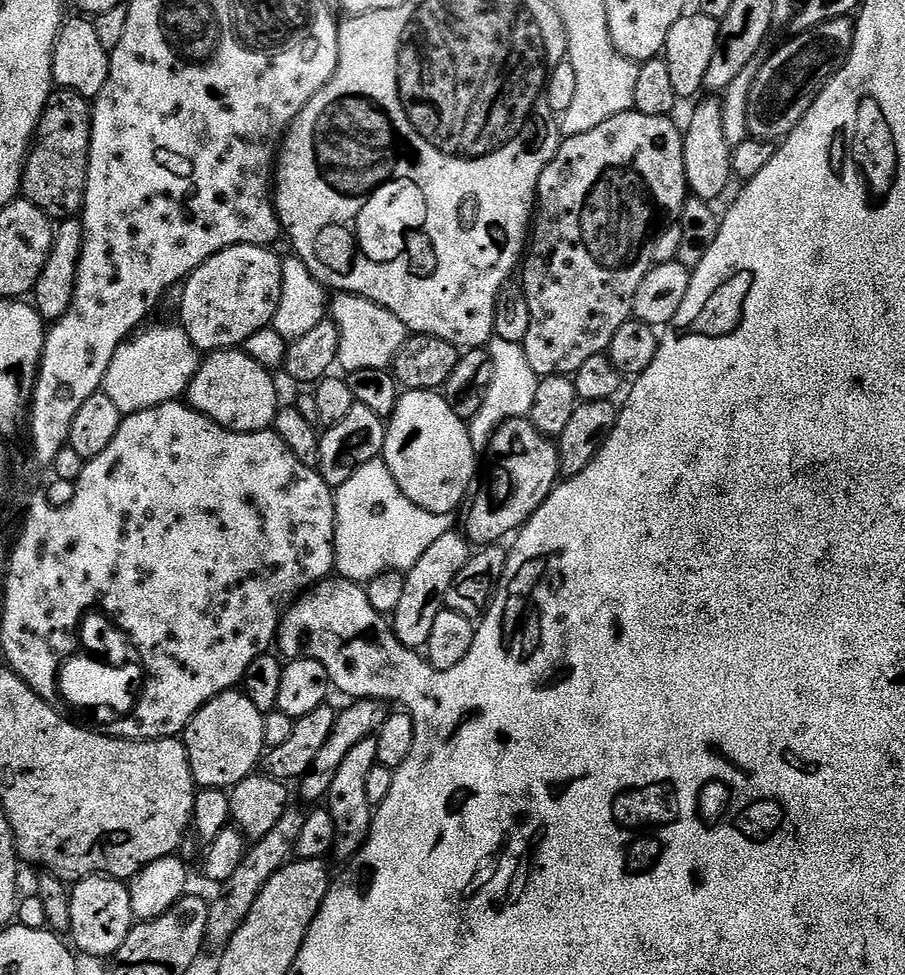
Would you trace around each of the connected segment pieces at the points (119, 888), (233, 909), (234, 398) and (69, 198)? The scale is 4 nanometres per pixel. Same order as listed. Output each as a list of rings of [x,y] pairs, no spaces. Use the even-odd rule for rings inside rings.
[[[98,875],[87,876],[84,880],[75,881],[70,888],[70,937],[71,943],[75,945],[81,953],[97,956],[99,958],[115,957],[116,952],[126,942],[130,934],[134,917],[130,910],[130,894],[128,884],[122,880],[113,880],[111,876]]]
[[[296,806],[288,807],[277,825],[274,826],[274,830],[270,830],[270,834],[266,834],[266,838],[255,841],[245,851],[244,860],[238,866],[238,870],[234,870],[234,874],[226,881],[228,893],[209,903],[208,925],[204,939],[204,943],[209,949],[222,950],[228,945],[230,938],[234,938],[234,934],[238,934],[238,926],[242,926],[242,922],[246,922],[246,914],[250,914],[250,906],[254,906],[258,894],[262,894],[262,886],[266,886],[266,882],[270,882],[270,878],[274,878],[274,874],[293,859],[298,834],[302,834],[304,817],[305,813],[299,812]]]
[[[242,350],[213,352],[203,357],[188,387],[186,400],[196,412],[230,432],[267,432],[275,425],[276,414],[282,407],[272,376],[269,369],[254,362]]]
[[[63,90],[53,91],[24,162],[23,195],[47,216],[60,222],[79,217],[84,207],[92,141],[92,110],[89,97]]]

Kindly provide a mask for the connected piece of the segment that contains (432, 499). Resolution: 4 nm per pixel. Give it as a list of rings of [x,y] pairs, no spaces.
[[[405,391],[396,404],[394,414],[387,421],[386,442],[384,443],[383,461],[394,474],[401,489],[410,502],[419,506],[421,513],[433,512],[433,517],[448,518],[452,511],[463,502],[476,480],[476,452],[478,445],[472,441],[468,424],[440,397],[439,391]]]

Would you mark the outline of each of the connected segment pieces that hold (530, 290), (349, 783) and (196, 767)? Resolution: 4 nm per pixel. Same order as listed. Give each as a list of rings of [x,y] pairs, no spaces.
[[[635,110],[612,116],[602,122],[602,126],[594,126],[594,130],[586,134],[574,134],[561,139],[556,157],[542,170],[542,178],[536,187],[537,205],[534,209],[534,227],[530,232],[530,247],[522,264],[522,295],[528,299],[530,306],[530,330],[523,345],[526,358],[530,362],[530,370],[534,370],[536,376],[572,376],[590,358],[605,355],[616,331],[633,319],[634,294],[638,286],[642,286],[642,278],[646,278],[646,274],[654,266],[653,245],[666,228],[675,225],[683,217],[684,207],[690,200],[684,165],[684,138],[681,129],[676,129],[674,121],[675,119],[667,116],[651,116]]]
[[[369,738],[358,742],[346,758],[342,758],[342,766],[334,774],[334,782],[330,782],[330,790],[326,797],[326,807],[330,818],[334,820],[334,842],[332,852],[343,862],[351,861],[352,857],[359,852],[366,842],[368,831],[372,825],[372,813],[374,806],[366,802],[366,777],[370,770],[374,770],[378,758],[378,742]]]
[[[240,690],[223,692],[196,711],[192,721],[184,729],[182,739],[190,758],[192,777],[200,788],[230,790],[238,782],[242,782],[247,776],[251,776],[257,771],[266,752],[264,747],[264,717],[265,713],[260,712],[258,706],[254,706],[254,702],[250,702],[250,698]]]

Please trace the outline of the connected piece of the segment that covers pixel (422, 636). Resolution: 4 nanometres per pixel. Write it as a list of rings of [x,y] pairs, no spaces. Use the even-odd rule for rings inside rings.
[[[449,532],[438,542],[434,542],[434,546],[430,546],[430,550],[426,550],[426,554],[418,558],[418,562],[406,573],[407,580],[402,602],[394,613],[396,619],[394,631],[405,649],[427,649],[430,632],[434,630],[434,618],[438,618],[438,614],[445,611],[450,586],[462,570],[462,566],[466,566],[470,559],[469,541],[463,535],[460,536]]]

